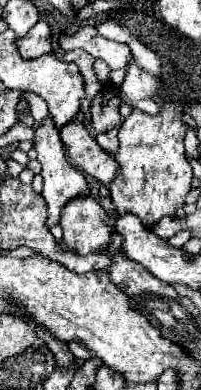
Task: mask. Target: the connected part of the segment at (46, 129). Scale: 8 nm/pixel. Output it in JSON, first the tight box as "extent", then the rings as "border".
{"extent":[34,115,88,227],"border":[[[46,115],[46,119],[34,127],[34,151],[36,151],[36,159],[40,161],[42,165],[42,177],[44,177],[44,199],[46,199],[46,205],[48,205],[48,227],[56,225],[58,219],[60,219],[60,211],[62,207],[78,197],[78,195],[88,195],[88,185],[86,185],[86,179],[84,175],[72,167],[66,159],[66,153],[64,153],[64,145],[60,141],[60,133],[58,129],[54,127],[54,119],[52,115]]]}

